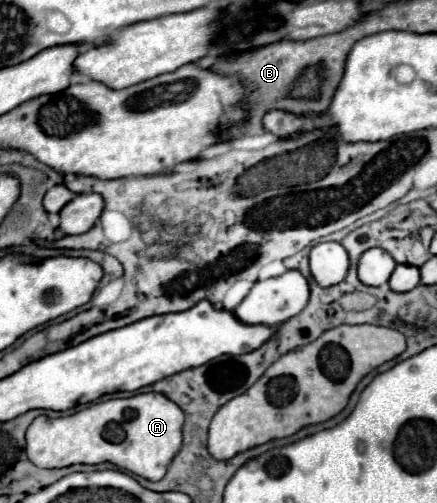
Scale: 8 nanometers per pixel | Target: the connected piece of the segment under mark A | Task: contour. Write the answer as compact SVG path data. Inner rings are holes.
M146 392L146 394L136 394L132 398L112 398L106 402L98 402L92 404L72 416L64 416L64 418L46 418L46 416L38 416L26 430L26 454L30 458L32 464L36 464L38 468L64 468L70 464L100 464L100 462L112 462L122 470L128 470L132 474L138 474L146 480L162 480L168 464L172 462L172 458L178 454L180 446L182 446L182 424L184 424L184 412L172 402L168 400L164 394L158 392ZM126 408L136 410L136 418L130 422L122 420L122 412ZM110 422L120 424L120 428L108 428Z

